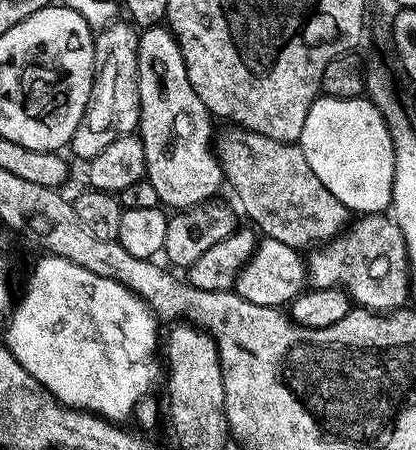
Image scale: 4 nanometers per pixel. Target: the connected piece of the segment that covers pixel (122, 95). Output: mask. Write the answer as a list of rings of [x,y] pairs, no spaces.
[[[117,19],[95,34],[96,75],[88,110],[82,115],[82,123],[78,123],[78,131],[74,131],[72,136],[70,153],[73,153],[73,158],[90,159],[98,155],[98,151],[110,147],[114,139],[135,134],[140,124],[140,33],[135,24],[123,20]]]

